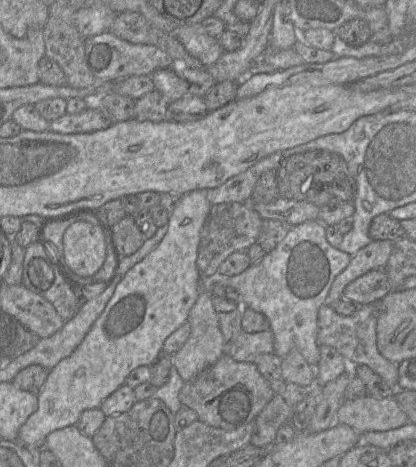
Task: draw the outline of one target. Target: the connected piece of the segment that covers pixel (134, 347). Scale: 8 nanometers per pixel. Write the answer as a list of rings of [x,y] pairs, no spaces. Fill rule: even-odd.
[[[194,190],[180,197],[169,216],[167,233],[158,246],[126,272],[80,345],[49,371],[37,395],[38,409],[21,426],[18,442],[39,450],[51,432],[77,425],[82,412],[99,408],[107,397],[125,383],[134,369],[151,366],[161,355],[168,336],[188,321],[189,313],[201,292],[201,274],[197,267],[198,247],[202,227],[212,206],[206,195],[206,190]]]

